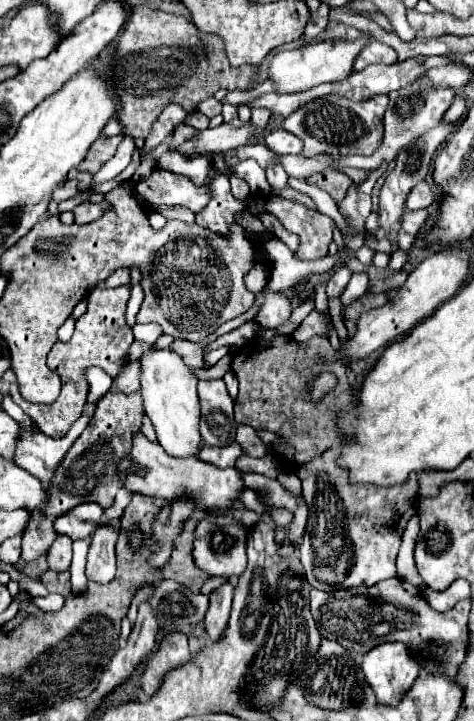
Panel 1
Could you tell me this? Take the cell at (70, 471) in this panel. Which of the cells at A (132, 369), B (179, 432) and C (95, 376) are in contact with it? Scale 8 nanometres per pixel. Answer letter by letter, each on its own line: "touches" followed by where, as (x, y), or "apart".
A: touches (125, 391)
B: touches (143, 400)
C: touches (101, 397)

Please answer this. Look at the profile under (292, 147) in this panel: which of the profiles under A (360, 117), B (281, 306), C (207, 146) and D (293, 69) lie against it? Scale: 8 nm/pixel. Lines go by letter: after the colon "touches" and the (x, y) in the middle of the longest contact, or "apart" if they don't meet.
A: touches (295, 136)
B: apart
C: touches (271, 132)
D: apart

